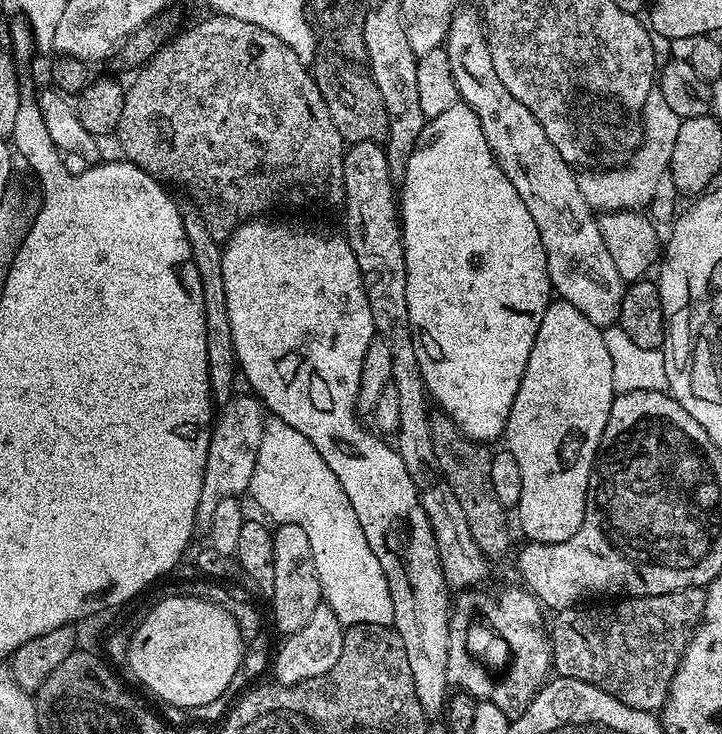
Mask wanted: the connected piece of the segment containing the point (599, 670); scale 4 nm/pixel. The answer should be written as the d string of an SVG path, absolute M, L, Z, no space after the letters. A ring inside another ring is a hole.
M683 588L680 592L671 592L670 594L658 594L657 596L629 596L627 598L617 599L615 602L604 602L601 608L588 608L592 606L577 606L575 608L564 608L561 612L555 613L550 620L550 639L552 641L552 663L556 676L569 676L578 678L587 684L598 686L606 690L618 702L630 706L634 710L655 713L662 708L664 701L668 699L668 687L672 684L672 679L676 673L676 667L680 665L680 657L684 655L684 649L688 646L688 641L692 639L692 634L696 630L704 615L704 588Z

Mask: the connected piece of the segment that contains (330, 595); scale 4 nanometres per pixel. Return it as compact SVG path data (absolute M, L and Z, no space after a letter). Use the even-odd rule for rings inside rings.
M269 415L264 422L262 442L254 462L251 496L269 521L276 520L277 525L296 524L304 531L304 536L310 542L310 554L314 554L314 570L318 574L323 603L334 610L341 624L391 625L394 602L390 598L390 586L386 582L386 574L382 574L382 566L378 566L378 558L374 558L374 550L370 550L370 542L366 542L366 534L362 534L362 526L358 526L358 514L354 514L354 506L350 506L346 490L342 490L338 478L334 478L334 470L326 466L322 454L318 454L310 438L306 438L306 434L298 434L294 426L274 415Z

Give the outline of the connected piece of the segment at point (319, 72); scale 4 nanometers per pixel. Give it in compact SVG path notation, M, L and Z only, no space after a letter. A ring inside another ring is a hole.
M328 50L325 56L324 53L317 55L310 71L330 110L330 118L334 118L334 126L338 126L338 134L342 134L345 142L349 145L371 140L380 142L387 137L386 105L382 102L382 94L378 94L378 86L364 68L360 69L339 52Z

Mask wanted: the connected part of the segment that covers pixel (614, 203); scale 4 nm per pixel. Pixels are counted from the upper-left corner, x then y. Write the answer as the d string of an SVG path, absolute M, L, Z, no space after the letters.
M652 87L648 102L642 109L644 134L638 147L631 153L628 168L612 168L609 172L580 172L577 175L578 190L594 210L640 210L651 205L658 178L668 172L668 163L674 150L674 138L678 138L681 119L662 98L659 87Z

